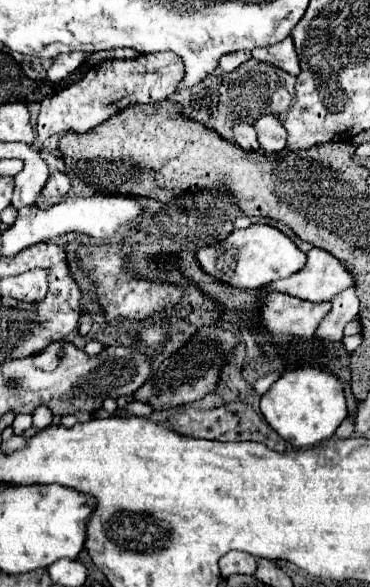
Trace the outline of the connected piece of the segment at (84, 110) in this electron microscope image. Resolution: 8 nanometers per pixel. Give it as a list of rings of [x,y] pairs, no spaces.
[[[173,52],[141,54],[135,60],[99,62],[81,80],[63,88],[55,96],[41,100],[41,112],[37,118],[37,142],[45,142],[51,134],[61,132],[89,132],[129,104],[161,102],[173,94],[183,76],[183,60]]]

